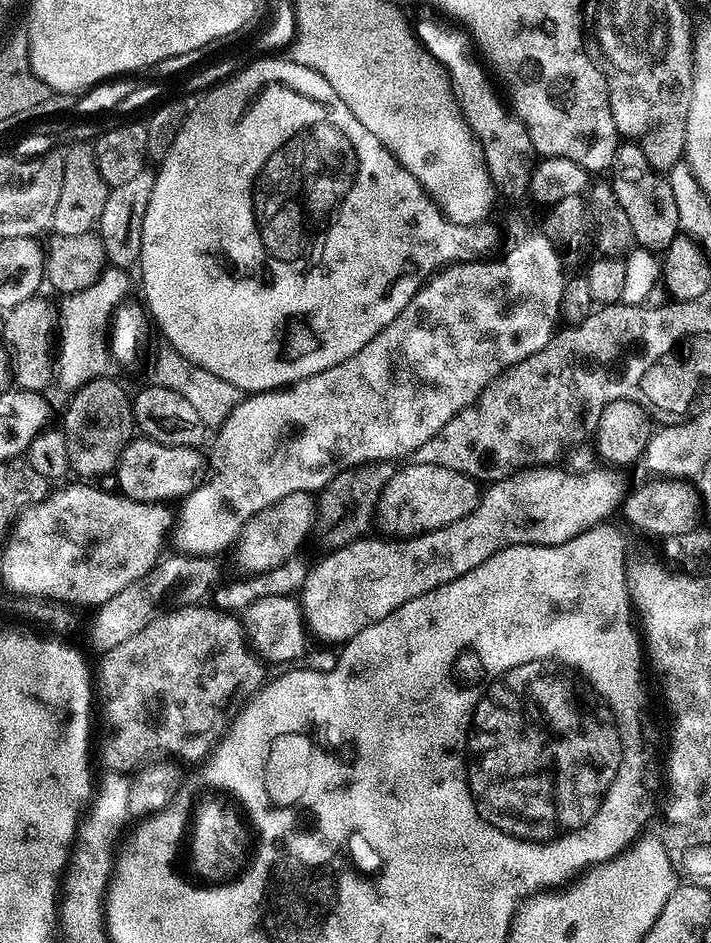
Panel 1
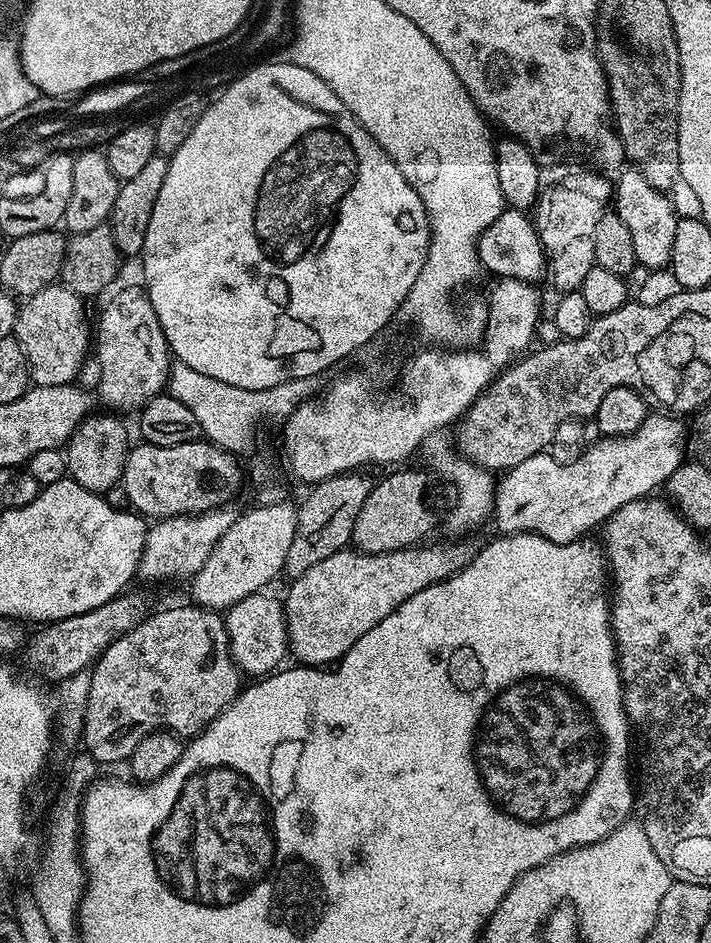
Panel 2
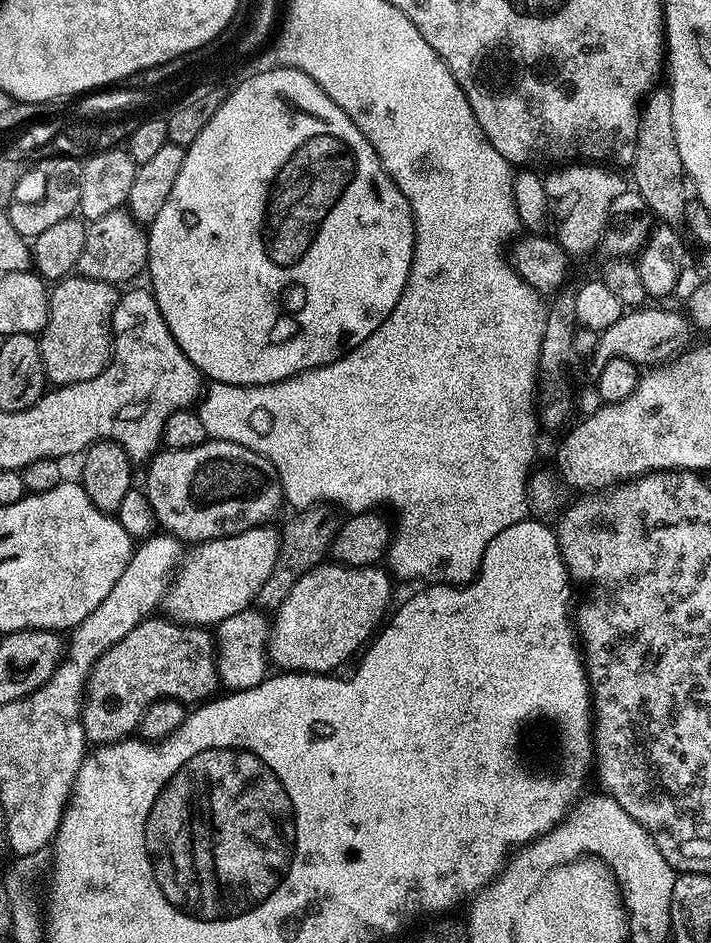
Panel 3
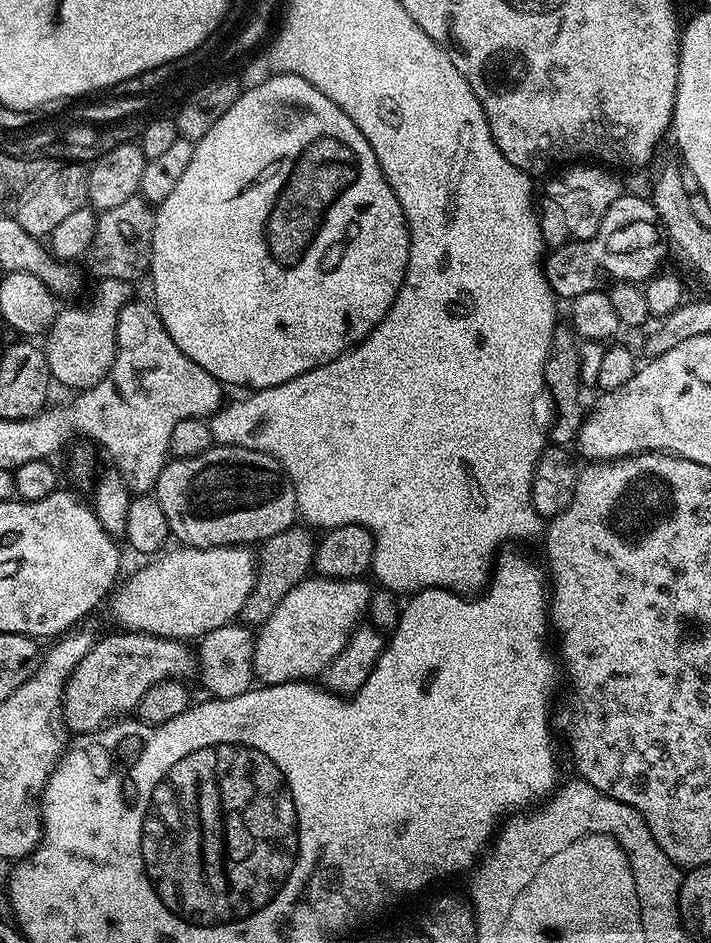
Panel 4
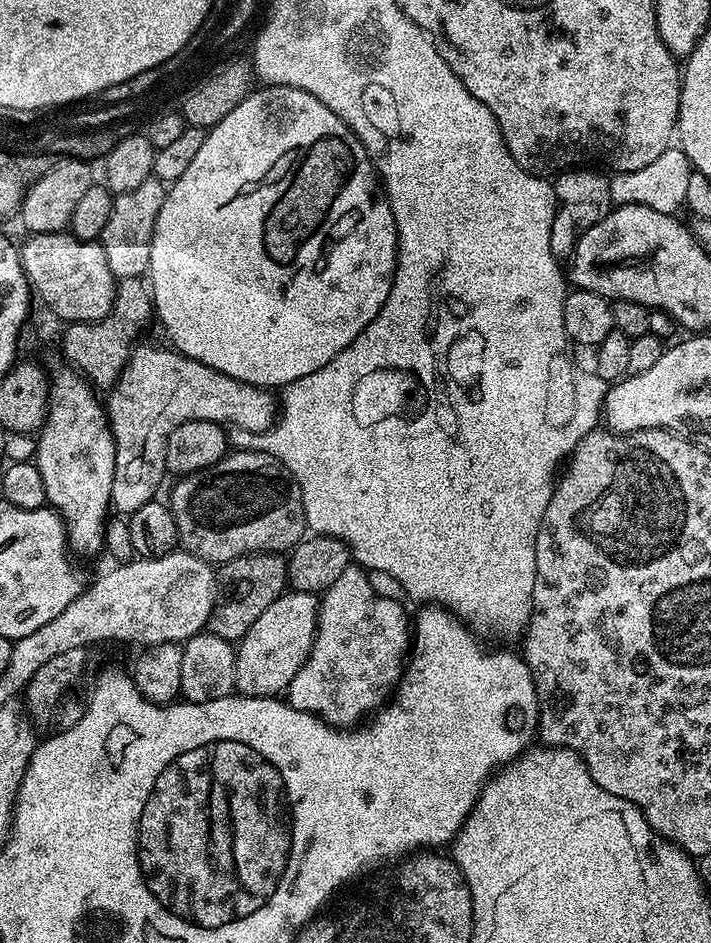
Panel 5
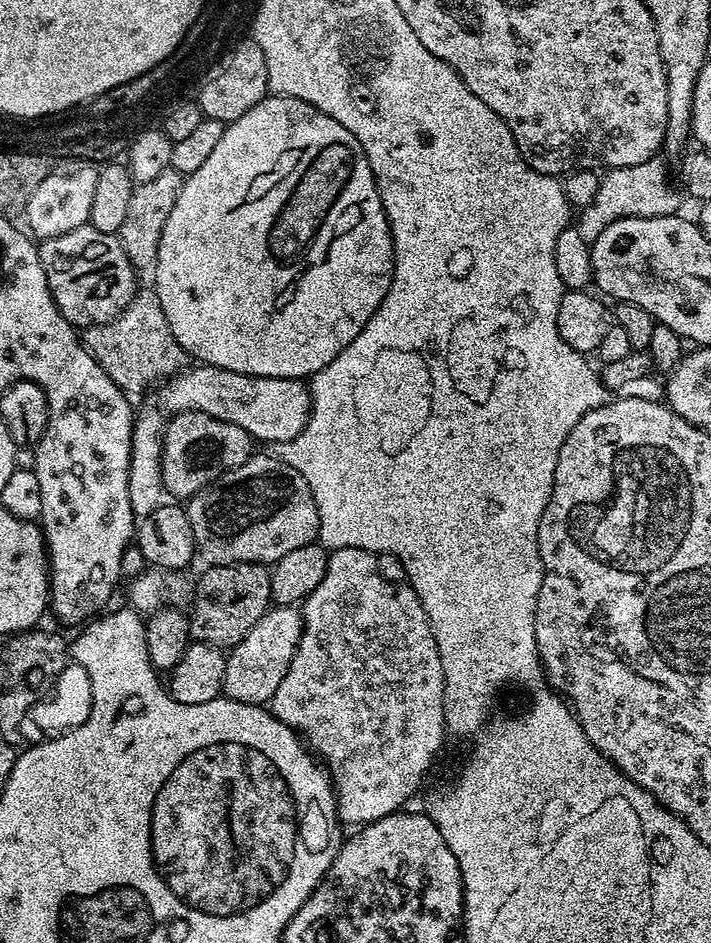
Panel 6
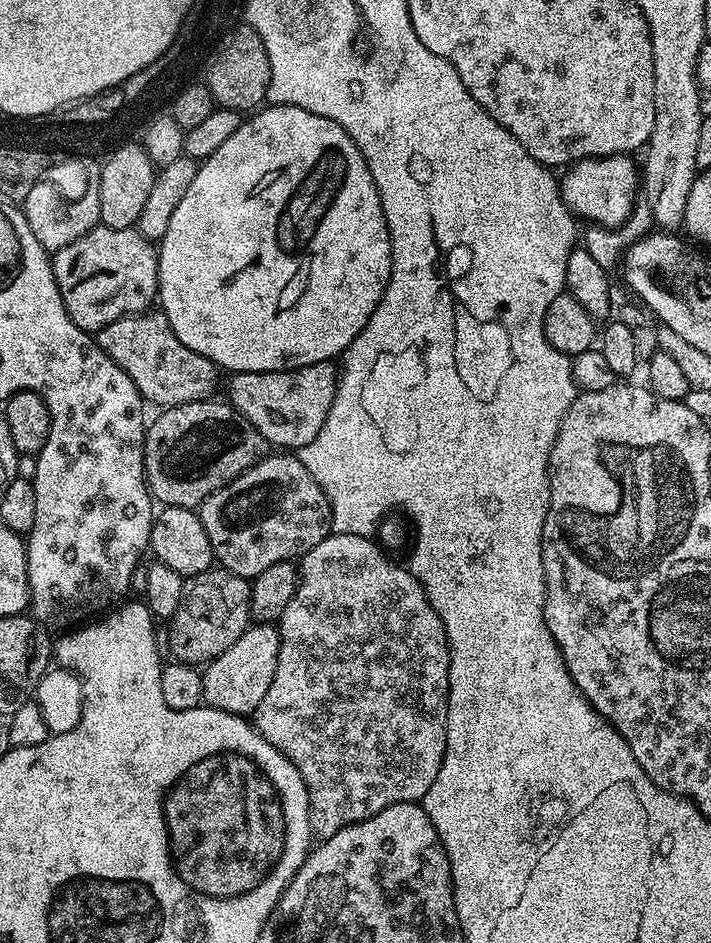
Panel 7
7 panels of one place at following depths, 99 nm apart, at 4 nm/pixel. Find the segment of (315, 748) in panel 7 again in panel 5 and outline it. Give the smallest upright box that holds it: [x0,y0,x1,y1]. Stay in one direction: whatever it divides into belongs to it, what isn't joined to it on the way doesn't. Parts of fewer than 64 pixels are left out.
[286,566,410,726]

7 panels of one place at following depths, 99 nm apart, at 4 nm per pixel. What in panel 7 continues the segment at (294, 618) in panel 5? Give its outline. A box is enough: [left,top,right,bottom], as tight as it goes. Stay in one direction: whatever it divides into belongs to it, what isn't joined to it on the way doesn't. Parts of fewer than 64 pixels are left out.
[202,623,279,717]

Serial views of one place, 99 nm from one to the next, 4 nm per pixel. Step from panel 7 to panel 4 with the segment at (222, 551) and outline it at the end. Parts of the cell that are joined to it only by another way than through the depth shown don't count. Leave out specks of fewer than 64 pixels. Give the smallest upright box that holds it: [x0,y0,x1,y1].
[154,444,298,548]

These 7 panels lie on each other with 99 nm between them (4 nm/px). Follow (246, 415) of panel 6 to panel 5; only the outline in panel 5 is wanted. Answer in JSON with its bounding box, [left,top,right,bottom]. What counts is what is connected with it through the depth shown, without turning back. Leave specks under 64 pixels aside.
[106,344,278,514]

